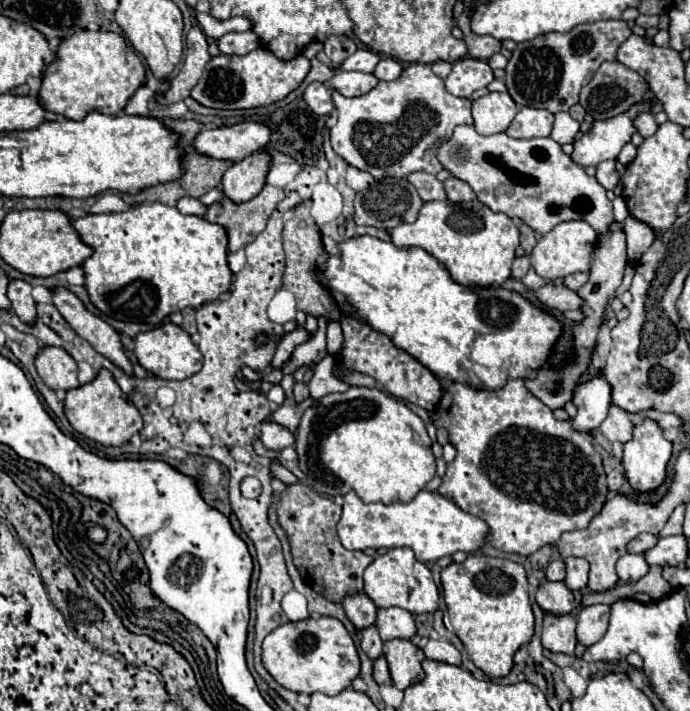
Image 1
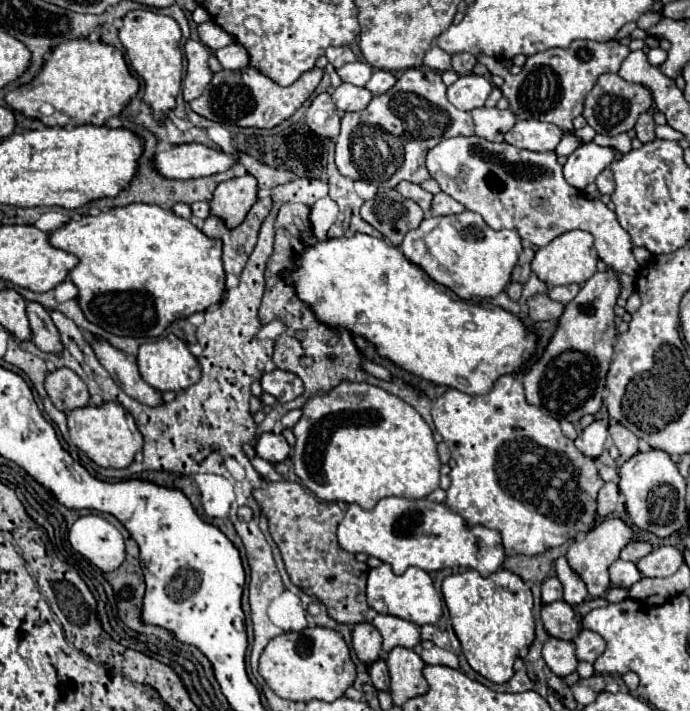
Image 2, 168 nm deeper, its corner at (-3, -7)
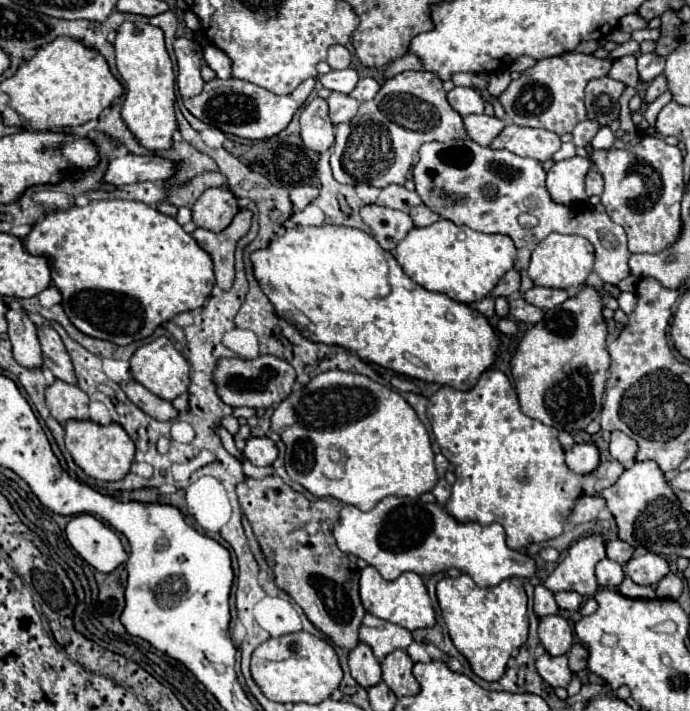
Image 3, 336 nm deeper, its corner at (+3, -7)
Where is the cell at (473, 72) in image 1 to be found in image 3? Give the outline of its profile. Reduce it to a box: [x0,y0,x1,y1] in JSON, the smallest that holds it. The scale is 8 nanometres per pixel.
[448,88,484,118]

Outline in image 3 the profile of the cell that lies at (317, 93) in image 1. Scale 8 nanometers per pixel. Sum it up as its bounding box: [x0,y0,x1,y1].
[300,98,334,152]

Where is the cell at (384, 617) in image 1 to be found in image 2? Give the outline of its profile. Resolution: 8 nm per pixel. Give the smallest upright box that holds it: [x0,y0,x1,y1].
[372,614,420,654]

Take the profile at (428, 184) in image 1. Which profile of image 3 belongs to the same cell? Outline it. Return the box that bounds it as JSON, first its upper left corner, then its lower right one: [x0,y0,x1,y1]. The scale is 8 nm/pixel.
[376,184,422,212]

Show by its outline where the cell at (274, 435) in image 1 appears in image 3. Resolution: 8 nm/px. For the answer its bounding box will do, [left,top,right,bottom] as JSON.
[244,438,278,466]

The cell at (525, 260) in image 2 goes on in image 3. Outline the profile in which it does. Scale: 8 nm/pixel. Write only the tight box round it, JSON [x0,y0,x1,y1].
[490,270,520,298]

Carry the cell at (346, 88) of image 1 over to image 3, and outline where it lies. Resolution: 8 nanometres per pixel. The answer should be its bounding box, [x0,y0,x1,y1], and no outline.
[328,92,358,124]

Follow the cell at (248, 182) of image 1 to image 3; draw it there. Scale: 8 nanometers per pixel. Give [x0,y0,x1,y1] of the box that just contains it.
[192,188,238,232]

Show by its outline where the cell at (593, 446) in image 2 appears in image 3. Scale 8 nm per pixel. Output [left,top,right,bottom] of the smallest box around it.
[566,444,598,474]

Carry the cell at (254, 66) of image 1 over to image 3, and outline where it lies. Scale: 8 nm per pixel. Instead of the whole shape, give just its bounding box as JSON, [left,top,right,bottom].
[184,78,316,140]

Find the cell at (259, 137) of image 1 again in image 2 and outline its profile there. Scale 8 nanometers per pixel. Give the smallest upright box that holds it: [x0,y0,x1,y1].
[154,144,240,180]

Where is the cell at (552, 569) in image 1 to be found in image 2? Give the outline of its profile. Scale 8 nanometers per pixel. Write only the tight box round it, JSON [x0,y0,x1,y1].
[542,576,562,604]

